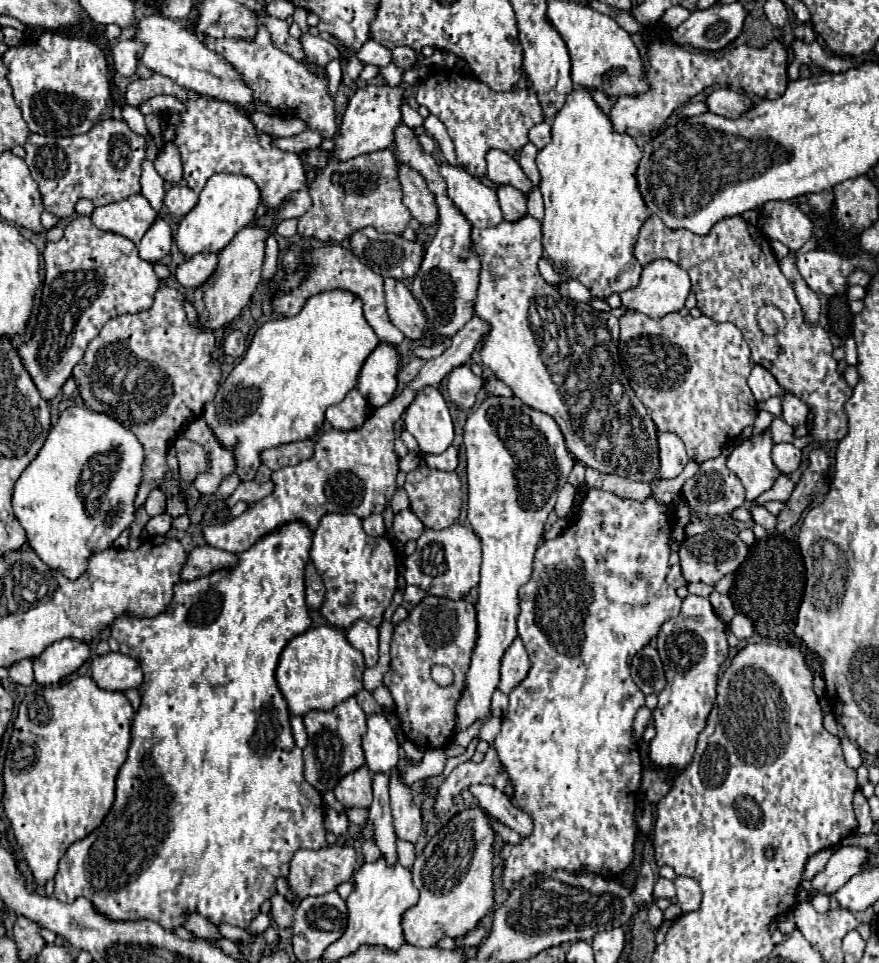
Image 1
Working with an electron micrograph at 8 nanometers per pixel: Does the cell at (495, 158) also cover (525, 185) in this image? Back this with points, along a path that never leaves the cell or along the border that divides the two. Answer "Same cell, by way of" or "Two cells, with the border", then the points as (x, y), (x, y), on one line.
Same cell, by way of (503, 166)

